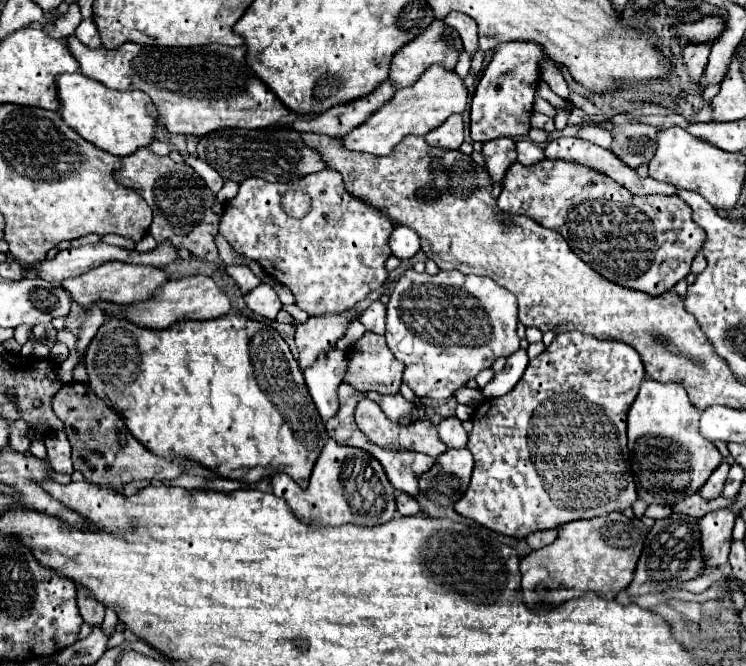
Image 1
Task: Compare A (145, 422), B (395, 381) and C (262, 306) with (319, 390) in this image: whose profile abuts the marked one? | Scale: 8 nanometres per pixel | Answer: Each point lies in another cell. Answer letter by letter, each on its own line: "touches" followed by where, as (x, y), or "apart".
A: touches (311, 397)
B: touches (347, 365)
C: apart

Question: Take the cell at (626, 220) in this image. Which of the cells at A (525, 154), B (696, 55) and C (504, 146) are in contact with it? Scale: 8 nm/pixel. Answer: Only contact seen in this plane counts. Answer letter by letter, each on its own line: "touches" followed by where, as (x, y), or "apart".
A: touches (529, 165)
B: apart
C: touches (507, 171)

